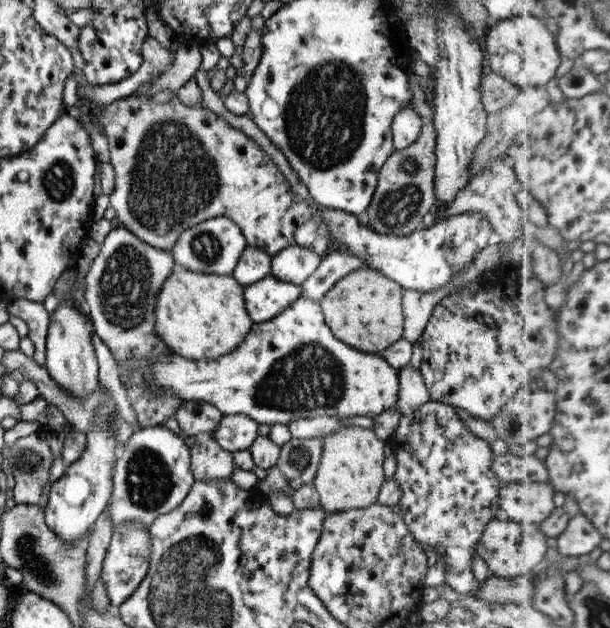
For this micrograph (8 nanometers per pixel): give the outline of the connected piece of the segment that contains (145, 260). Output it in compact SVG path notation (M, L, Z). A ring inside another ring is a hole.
M123 226L112 229L101 242L101 250L95 257L85 277L84 296L87 316L91 318L94 332L106 346L119 366L130 406L136 413L141 428L162 425L175 416L183 400L178 397L151 397L144 376L151 368L153 356L171 354L171 349L158 338L155 329L155 308L159 290L176 268L171 251L154 248L134 236Z

